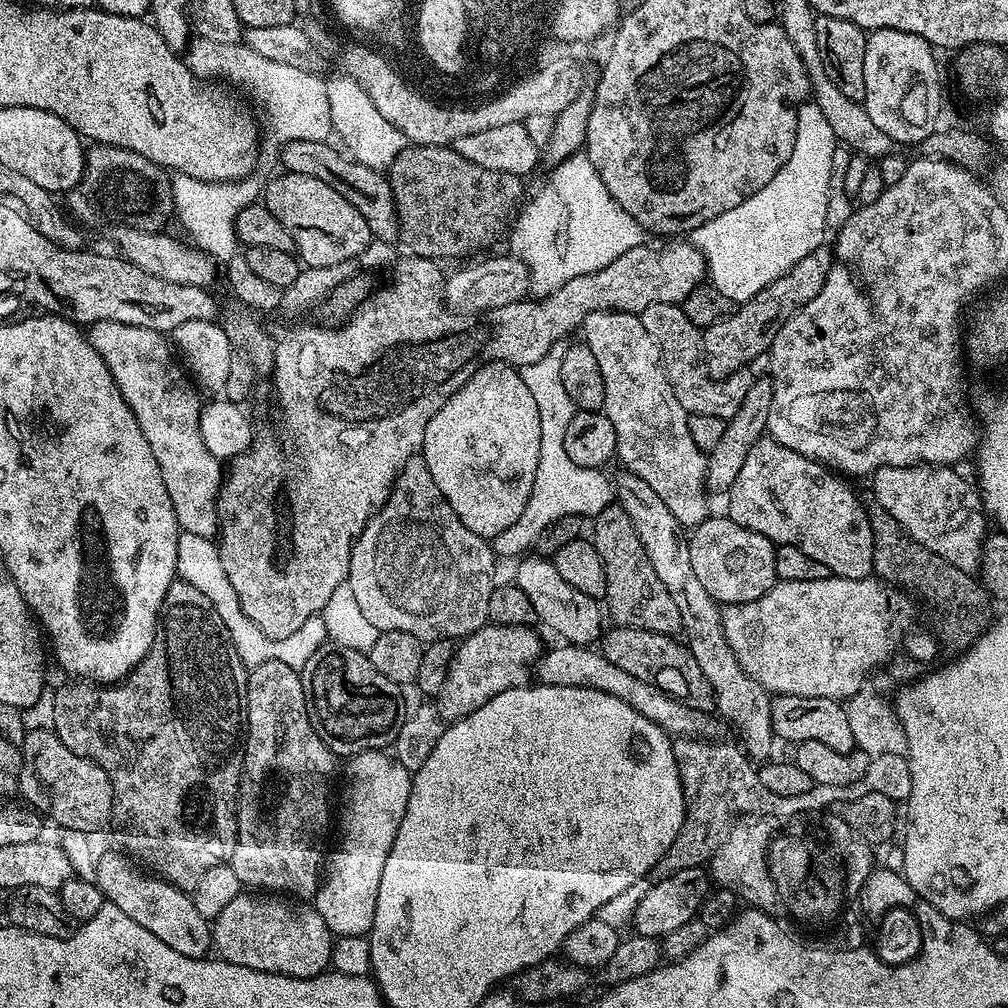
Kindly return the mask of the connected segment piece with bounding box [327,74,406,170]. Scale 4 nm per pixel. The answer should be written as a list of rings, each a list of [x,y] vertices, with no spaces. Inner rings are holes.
[[[338,74],[327,81],[330,98],[330,118],[333,133],[344,139],[343,147],[353,160],[371,168],[387,169],[394,158],[406,146],[404,136],[375,109],[374,102],[367,96],[366,90],[358,81],[345,74]]]

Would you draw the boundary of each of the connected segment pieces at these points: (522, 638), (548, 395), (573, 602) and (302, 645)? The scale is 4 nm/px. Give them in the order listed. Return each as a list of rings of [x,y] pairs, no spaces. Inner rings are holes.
[[[489,622],[477,632],[463,637],[446,674],[446,682],[442,682],[442,690],[434,697],[441,720],[460,720],[478,710],[478,706],[486,706],[490,698],[511,688],[525,687],[533,679],[536,662],[542,655],[540,636],[536,630],[532,626],[506,626]]]
[[[556,344],[538,362],[519,369],[522,382],[530,389],[534,403],[538,405],[538,422],[542,430],[542,446],[538,449],[538,470],[534,478],[534,490],[530,490],[530,502],[526,502],[525,512],[514,526],[502,530],[494,539],[500,544],[497,557],[506,558],[525,555],[538,542],[538,538],[558,518],[578,516],[595,518],[599,512],[606,510],[614,500],[614,484],[607,480],[599,468],[578,466],[566,454],[566,430],[570,430],[570,422],[575,418],[578,409],[570,402],[570,393],[562,386],[562,354],[565,345]]]
[[[528,554],[517,564],[520,565],[516,568],[514,582],[522,590],[522,594],[530,598],[530,606],[534,606],[534,614],[541,625],[544,623],[550,631],[557,632],[561,636],[559,638],[561,641],[569,644],[592,646],[599,641],[602,629],[605,627],[605,617],[597,601],[591,596],[582,594],[582,590],[574,590],[574,586],[570,586],[570,582],[566,582],[566,578],[558,574],[555,563],[551,559]]]
[[[181,532],[178,538],[176,574],[179,579],[194,586],[194,590],[202,590],[202,594],[206,594],[206,598],[210,598],[214,610],[218,610],[218,618],[222,618],[222,622],[230,634],[238,658],[249,669],[257,668],[262,662],[286,662],[286,666],[303,670],[306,662],[310,662],[310,654],[325,647],[326,641],[329,639],[321,615],[311,616],[306,622],[302,622],[302,626],[298,626],[298,630],[294,630],[294,634],[290,634],[286,638],[275,640],[262,634],[262,630],[258,630],[258,626],[254,626],[254,622],[250,622],[250,618],[246,618],[246,614],[238,602],[238,594],[234,594],[234,586],[230,586],[230,578],[226,578],[226,570],[222,570],[219,547],[207,536]]]

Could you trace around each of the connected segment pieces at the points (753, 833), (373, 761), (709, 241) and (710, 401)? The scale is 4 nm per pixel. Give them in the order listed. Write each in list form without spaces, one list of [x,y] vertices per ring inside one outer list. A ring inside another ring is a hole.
[[[750,815],[737,819],[728,829],[719,852],[712,855],[710,876],[719,887],[730,890],[748,908],[757,908],[760,912],[775,913],[777,888],[768,869],[769,817]]]
[[[384,750],[359,752],[347,764],[344,805],[340,808],[340,849],[327,857],[314,905],[333,937],[364,938],[372,931],[378,906],[378,882],[382,882],[382,869],[386,867],[386,858],[390,858],[394,838],[398,838],[402,814],[406,814],[413,773],[404,769],[395,755]]]
[[[815,102],[798,108],[794,150],[790,158],[762,186],[734,210],[718,214],[690,234],[692,247],[704,255],[707,279],[733,302],[754,298],[770,282],[782,278],[806,254],[825,243],[827,198],[831,192],[831,162],[838,141],[830,122]]]
[[[654,302],[654,306],[646,306],[646,310],[642,310],[638,315],[642,326],[646,326],[646,334],[650,334],[658,346],[664,373],[674,390],[674,398],[678,398],[680,405],[694,416],[722,418],[725,422],[731,420],[738,406],[742,406],[742,401],[746,399],[753,382],[748,367],[739,368],[723,378],[711,375],[698,359],[698,345],[702,340],[701,329],[696,328],[690,318],[686,318],[684,309],[679,304]]]

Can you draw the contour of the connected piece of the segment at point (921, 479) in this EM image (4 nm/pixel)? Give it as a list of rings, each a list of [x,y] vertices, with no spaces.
[[[912,464],[909,468],[890,466],[873,472],[870,483],[876,495],[875,503],[886,509],[913,538],[922,542],[926,550],[934,550],[934,554],[946,558],[946,562],[958,566],[964,572],[975,573],[982,564],[982,541],[990,531],[990,520],[984,511],[984,502],[980,499],[977,485],[973,481],[971,484],[956,471],[955,467],[935,464]]]

